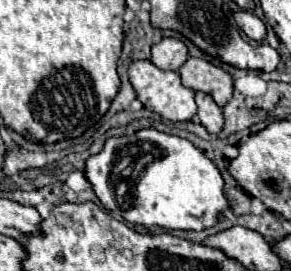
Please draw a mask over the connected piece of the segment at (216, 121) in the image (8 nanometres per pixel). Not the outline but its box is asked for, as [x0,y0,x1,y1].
[195,92,223,134]

